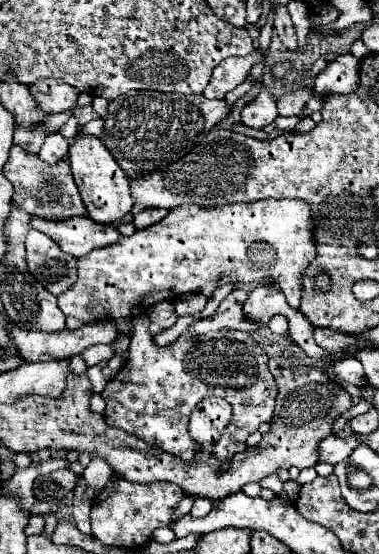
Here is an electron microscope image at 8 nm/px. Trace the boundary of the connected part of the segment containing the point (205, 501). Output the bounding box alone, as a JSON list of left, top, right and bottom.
[191,498,213,518]

